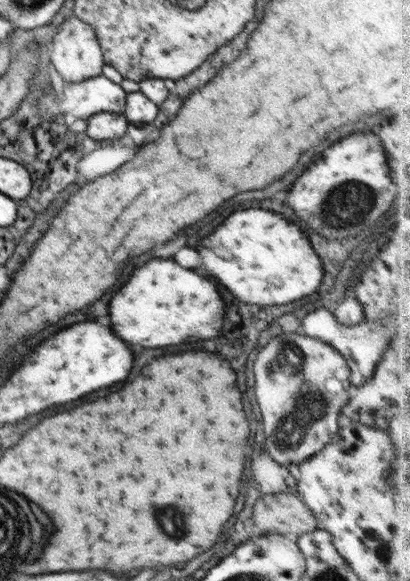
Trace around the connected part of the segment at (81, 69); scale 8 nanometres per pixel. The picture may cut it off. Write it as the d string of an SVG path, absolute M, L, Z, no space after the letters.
M75 16L65 19L61 29L53 37L52 43L53 51L50 55L50 62L63 81L81 82L102 74L104 58L101 45L97 40L94 28L91 28L86 22Z

